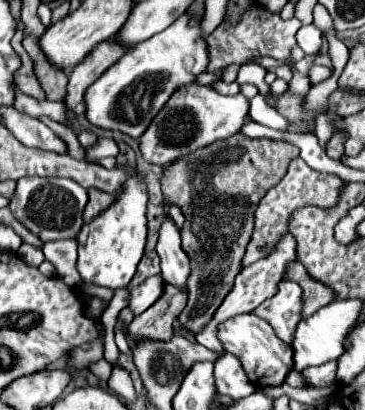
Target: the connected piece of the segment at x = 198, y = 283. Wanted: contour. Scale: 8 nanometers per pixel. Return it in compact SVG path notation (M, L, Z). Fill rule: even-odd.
M234 134L164 168L162 192L172 204L180 204L186 216L182 248L190 256L190 276L188 304L180 314L184 328L194 334L202 332L232 290L252 236L254 210L260 198L284 178L290 160L298 154L300 148L282 140L258 140Z

